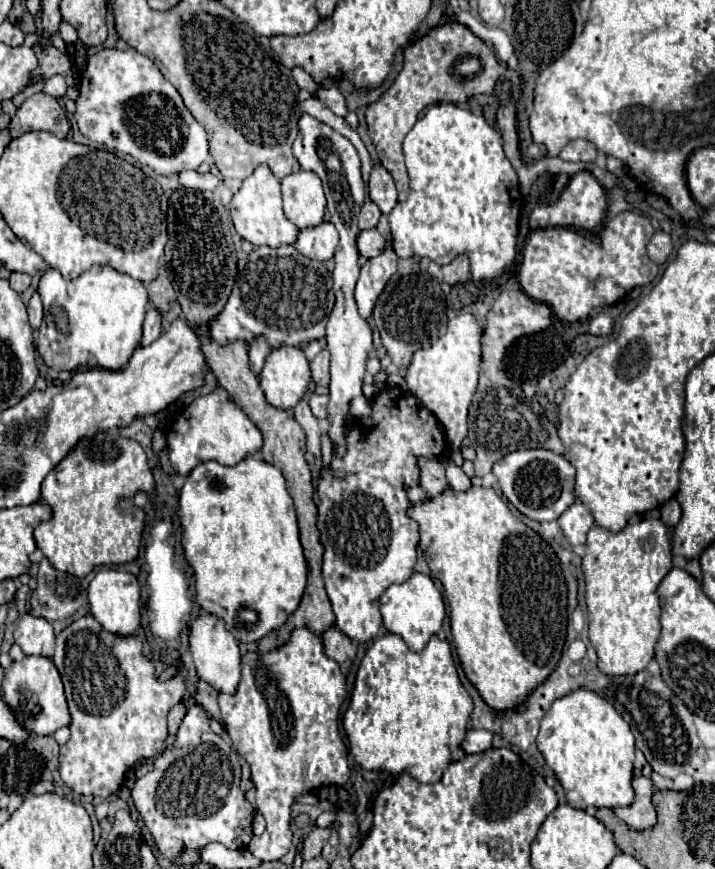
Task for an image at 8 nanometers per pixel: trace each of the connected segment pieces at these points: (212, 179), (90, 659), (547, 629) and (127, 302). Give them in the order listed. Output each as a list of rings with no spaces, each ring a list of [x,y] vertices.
[[[188,170],[188,172],[182,172],[178,174],[180,182],[188,188],[194,188],[194,190],[200,190],[200,192],[206,192],[206,190],[214,190],[218,184],[220,184],[220,178],[214,176],[214,174],[200,174],[200,172],[194,172],[194,170]]]
[[[92,614],[78,618],[56,636],[52,660],[62,676],[72,714],[72,736],[60,746],[62,782],[76,794],[108,798],[134,762],[164,750],[166,716],[174,704],[182,702],[184,680],[174,676],[162,684],[142,654],[142,640],[106,632]]]
[[[472,486],[466,492],[446,488],[438,496],[410,506],[408,516],[420,526],[420,548],[432,576],[444,584],[444,594],[450,602],[452,642],[466,678],[494,710],[518,706],[556,668],[566,642],[568,590],[554,550],[516,518],[492,488],[484,486]]]
[[[92,266],[76,280],[64,280],[58,270],[46,270],[38,292],[44,304],[44,320],[38,330],[38,352],[48,368],[108,368],[120,370],[128,364],[142,340],[142,324],[148,306],[148,292],[140,280],[116,272],[110,266]]]

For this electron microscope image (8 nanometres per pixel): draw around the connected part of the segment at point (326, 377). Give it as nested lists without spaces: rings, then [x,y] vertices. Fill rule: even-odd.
[[[322,348],[318,352],[318,356],[310,362],[310,370],[312,370],[312,380],[320,386],[328,386],[330,382],[330,352],[326,348]]]

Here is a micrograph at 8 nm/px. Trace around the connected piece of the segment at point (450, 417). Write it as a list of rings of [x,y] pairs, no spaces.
[[[458,314],[448,320],[446,334],[428,350],[416,350],[406,372],[408,392],[422,400],[422,404],[444,424],[452,448],[460,448],[468,434],[468,404],[478,386],[480,366],[480,332],[482,326],[472,314]]]

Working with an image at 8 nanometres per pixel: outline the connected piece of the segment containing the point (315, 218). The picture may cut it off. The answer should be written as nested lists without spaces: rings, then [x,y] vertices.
[[[294,168],[292,174],[282,178],[282,198],[286,216],[298,228],[308,228],[308,224],[324,220],[326,196],[316,172]]]

